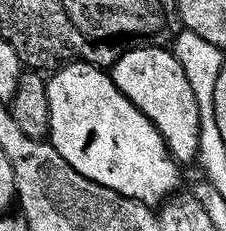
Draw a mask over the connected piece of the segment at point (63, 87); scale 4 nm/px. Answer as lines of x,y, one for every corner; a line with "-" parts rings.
84,62
66,64
69,65
62,72
55,73
53,77
50,75
47,80
49,143
63,154
63,158
67,158
67,162
71,162
71,166
75,166
75,170
79,170
79,174
141,204
160,205
178,187
179,165
166,148
159,130
118,90
108,71

